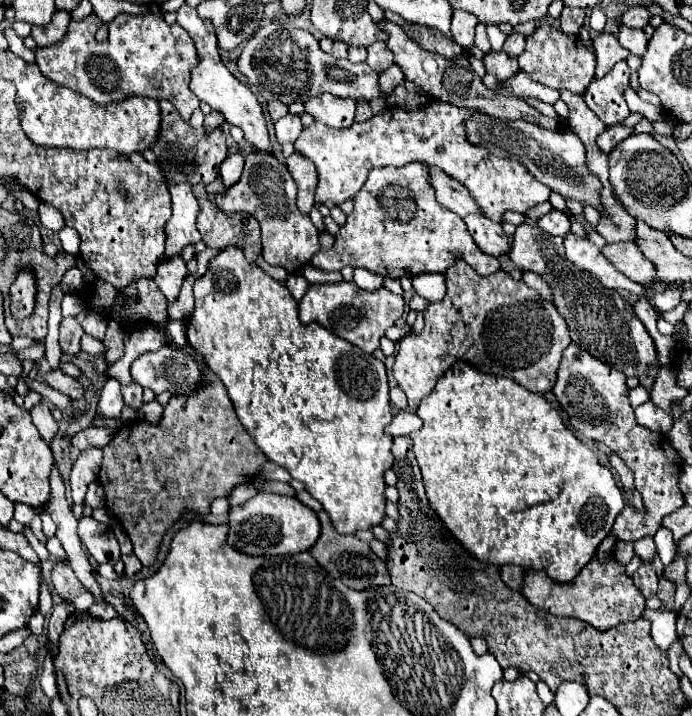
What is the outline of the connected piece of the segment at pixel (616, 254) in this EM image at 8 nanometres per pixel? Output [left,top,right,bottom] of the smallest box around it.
[601,242,655,286]

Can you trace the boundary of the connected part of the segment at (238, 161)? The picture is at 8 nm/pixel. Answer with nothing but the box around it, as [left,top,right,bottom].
[220,154,244,190]

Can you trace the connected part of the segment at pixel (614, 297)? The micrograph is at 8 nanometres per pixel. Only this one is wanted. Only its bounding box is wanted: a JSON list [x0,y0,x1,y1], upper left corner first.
[509,222,659,390]

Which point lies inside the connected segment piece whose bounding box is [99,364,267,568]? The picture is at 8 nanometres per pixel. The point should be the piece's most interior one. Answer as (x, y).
(152, 473)

